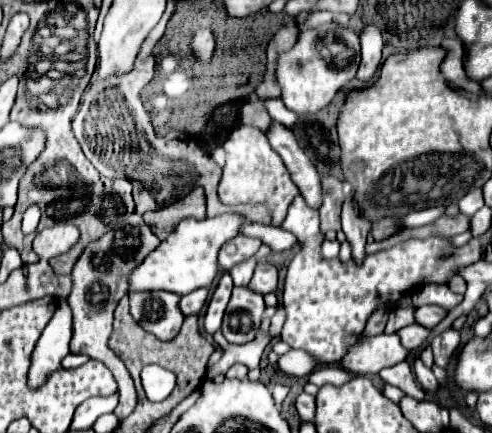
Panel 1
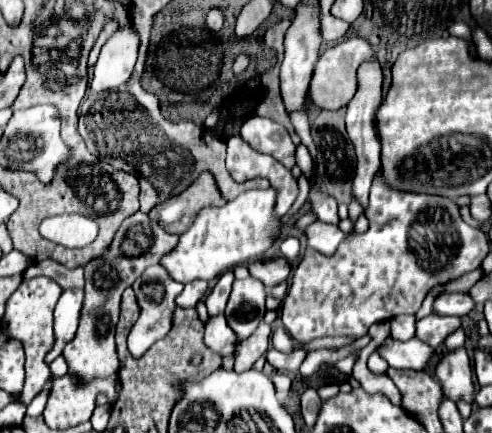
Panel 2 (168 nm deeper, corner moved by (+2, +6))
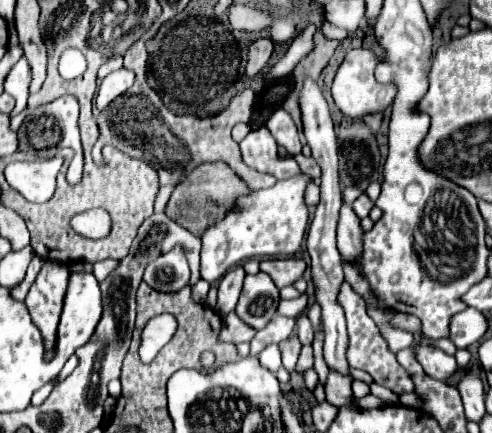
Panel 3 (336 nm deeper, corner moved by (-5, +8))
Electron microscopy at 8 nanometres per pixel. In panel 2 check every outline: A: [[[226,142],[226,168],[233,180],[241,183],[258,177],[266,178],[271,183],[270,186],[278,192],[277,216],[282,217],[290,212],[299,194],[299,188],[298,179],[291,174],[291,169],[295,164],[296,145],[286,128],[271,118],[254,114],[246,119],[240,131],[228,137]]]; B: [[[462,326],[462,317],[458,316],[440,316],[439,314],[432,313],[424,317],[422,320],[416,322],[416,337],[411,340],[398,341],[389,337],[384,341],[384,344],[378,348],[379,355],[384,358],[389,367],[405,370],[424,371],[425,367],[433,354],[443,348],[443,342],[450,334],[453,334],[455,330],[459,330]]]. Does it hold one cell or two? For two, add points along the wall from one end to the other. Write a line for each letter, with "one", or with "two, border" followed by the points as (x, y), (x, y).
A: two, border (239, 132), (253, 147), (269, 153), (290, 169)
B: two, border (415, 337), (427, 343), (438, 350)

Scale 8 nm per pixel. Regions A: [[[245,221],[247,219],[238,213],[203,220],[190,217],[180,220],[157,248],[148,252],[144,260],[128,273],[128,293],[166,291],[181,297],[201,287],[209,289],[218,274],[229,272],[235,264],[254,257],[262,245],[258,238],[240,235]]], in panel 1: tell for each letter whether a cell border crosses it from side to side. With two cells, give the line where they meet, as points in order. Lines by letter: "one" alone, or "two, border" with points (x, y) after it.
A: two, border (239, 235), (231, 237), (217, 252), (216, 263), (221, 272)

